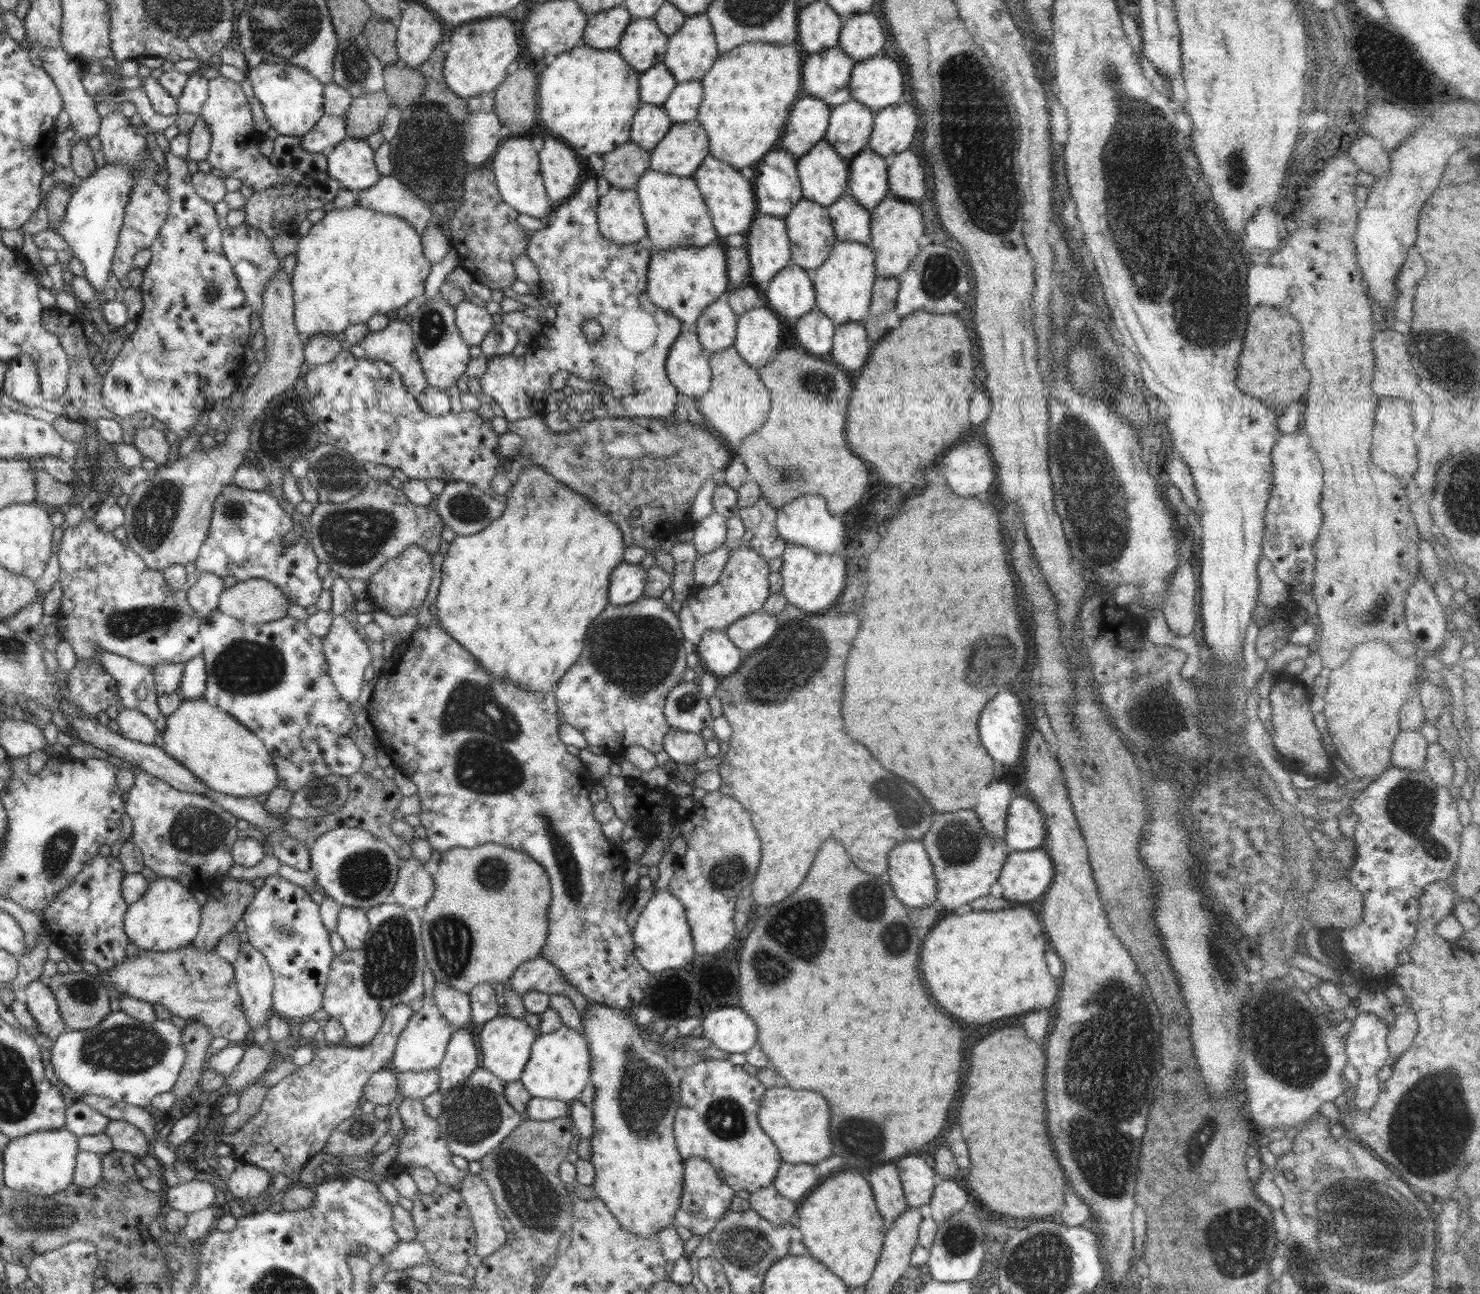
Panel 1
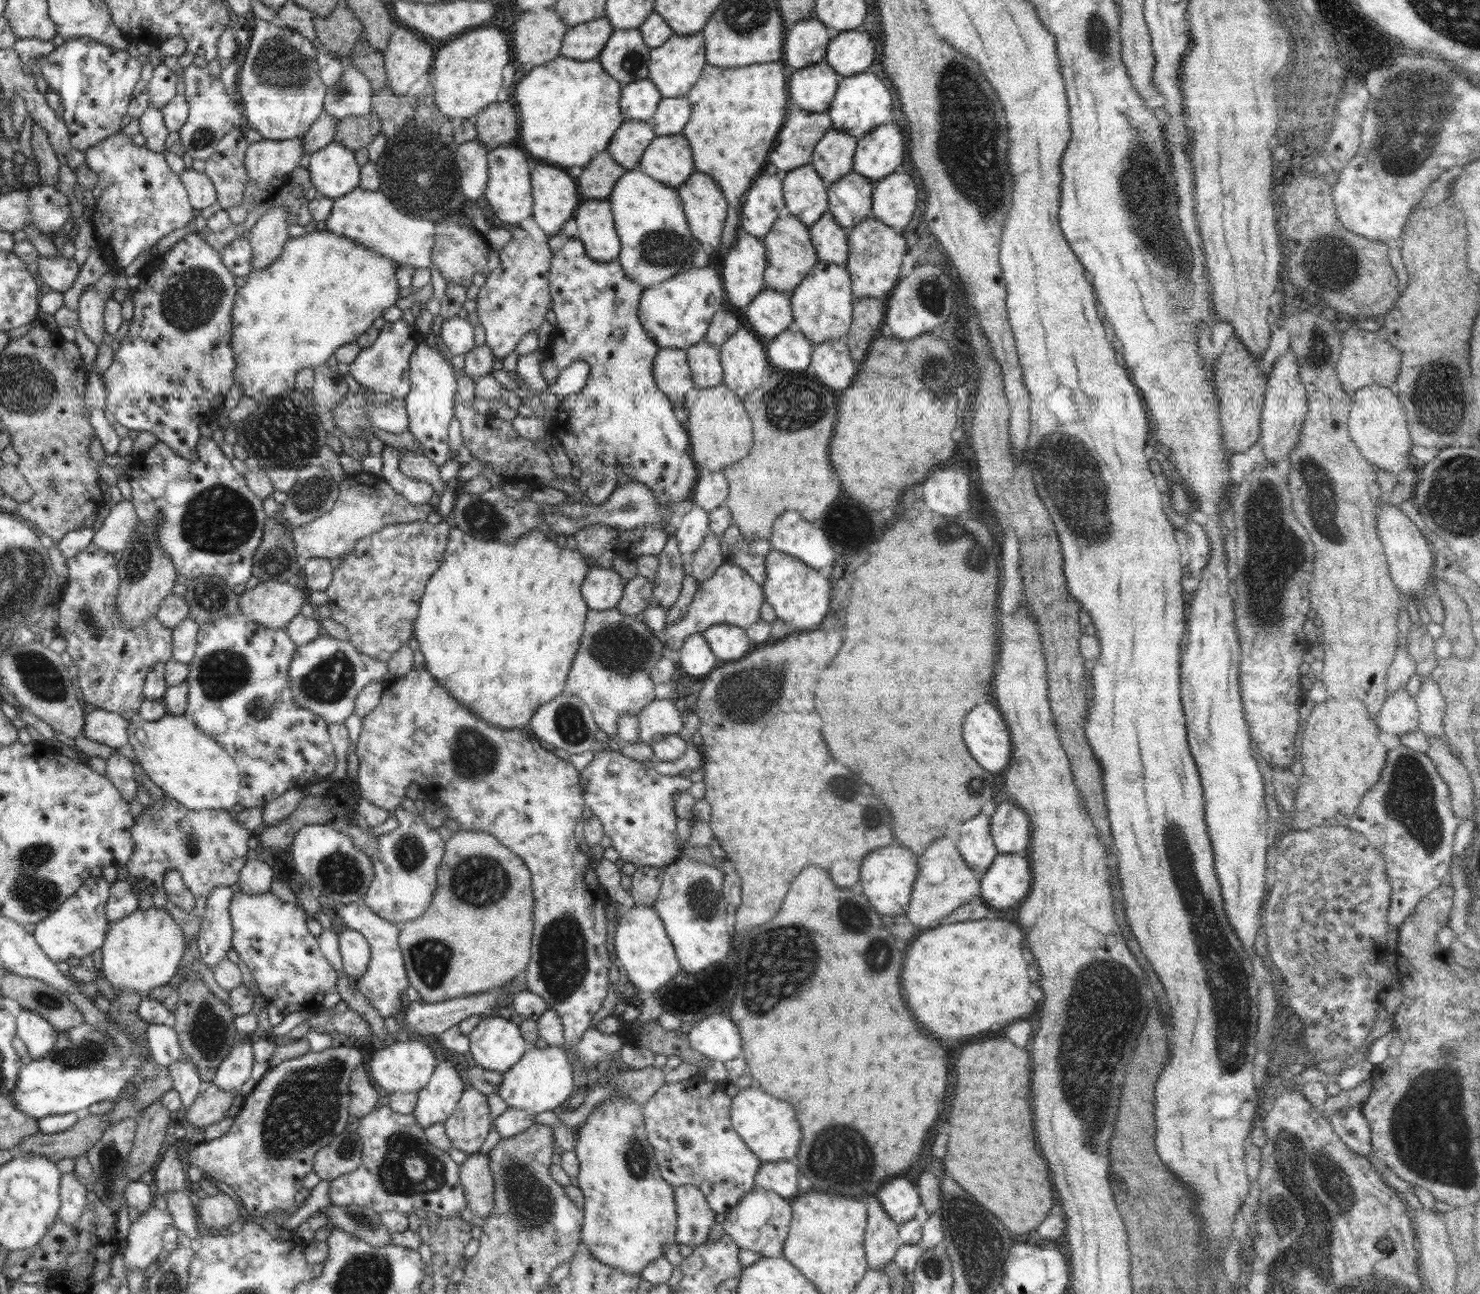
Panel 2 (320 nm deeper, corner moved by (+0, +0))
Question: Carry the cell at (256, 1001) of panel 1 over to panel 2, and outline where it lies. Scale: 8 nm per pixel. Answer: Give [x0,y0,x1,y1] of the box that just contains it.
[212,1038,255,1093]

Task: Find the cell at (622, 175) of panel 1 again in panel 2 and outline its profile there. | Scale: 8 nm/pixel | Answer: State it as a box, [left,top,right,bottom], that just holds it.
[576,152,627,200]

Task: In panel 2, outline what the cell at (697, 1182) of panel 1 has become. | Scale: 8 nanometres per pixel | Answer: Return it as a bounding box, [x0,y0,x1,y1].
[674,1184,717,1247]

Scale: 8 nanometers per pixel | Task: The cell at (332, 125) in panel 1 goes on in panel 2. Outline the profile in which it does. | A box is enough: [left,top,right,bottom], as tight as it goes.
[245,138,306,188]

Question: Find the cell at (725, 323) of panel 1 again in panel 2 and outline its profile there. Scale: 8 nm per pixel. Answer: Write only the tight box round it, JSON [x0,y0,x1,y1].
[687,338,723,389]

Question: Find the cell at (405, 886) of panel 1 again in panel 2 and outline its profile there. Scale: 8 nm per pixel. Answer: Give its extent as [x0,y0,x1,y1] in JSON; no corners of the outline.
[361,799,445,925]

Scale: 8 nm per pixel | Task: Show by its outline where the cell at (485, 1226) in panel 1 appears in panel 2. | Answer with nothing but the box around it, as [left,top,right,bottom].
[459,1152,495,1218]

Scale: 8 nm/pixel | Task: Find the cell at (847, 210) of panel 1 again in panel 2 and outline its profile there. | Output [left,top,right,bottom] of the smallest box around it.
[809,210,849,265]

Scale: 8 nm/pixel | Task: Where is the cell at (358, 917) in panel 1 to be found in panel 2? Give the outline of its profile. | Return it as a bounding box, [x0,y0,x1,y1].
[339,928,370,981]

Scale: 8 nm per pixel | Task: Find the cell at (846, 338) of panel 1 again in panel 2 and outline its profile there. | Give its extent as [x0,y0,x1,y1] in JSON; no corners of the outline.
[808,339,858,390]

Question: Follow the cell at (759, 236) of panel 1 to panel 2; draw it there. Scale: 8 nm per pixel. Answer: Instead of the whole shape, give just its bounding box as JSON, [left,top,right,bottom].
[717,230,768,310]

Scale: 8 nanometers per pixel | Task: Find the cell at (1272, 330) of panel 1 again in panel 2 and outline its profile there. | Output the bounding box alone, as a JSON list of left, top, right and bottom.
[1214,335,1267,452]

